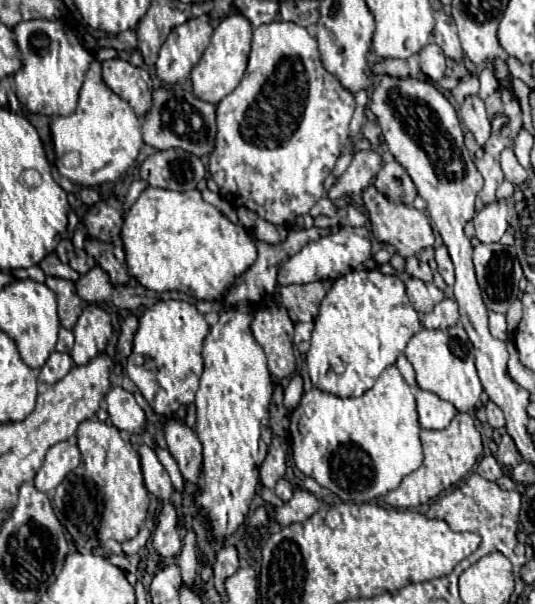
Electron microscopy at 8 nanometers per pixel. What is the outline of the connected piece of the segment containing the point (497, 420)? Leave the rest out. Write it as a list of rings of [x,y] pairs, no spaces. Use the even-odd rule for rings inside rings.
[[[493,402],[487,404],[487,422],[493,428],[505,428],[505,416],[503,416],[501,408],[497,408]]]

